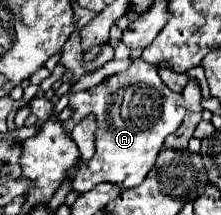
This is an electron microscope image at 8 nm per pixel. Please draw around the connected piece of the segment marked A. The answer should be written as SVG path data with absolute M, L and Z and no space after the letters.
M134 59L126 71L108 77L98 87L72 95L70 107L74 107L74 115L64 123L68 131L90 113L96 115L100 125L100 133L96 133L96 155L92 161L68 171L72 187L78 193L86 193L98 183L116 183L122 189L140 185L154 167L164 139L180 127L186 115L184 97L168 89L156 67L142 59Z

